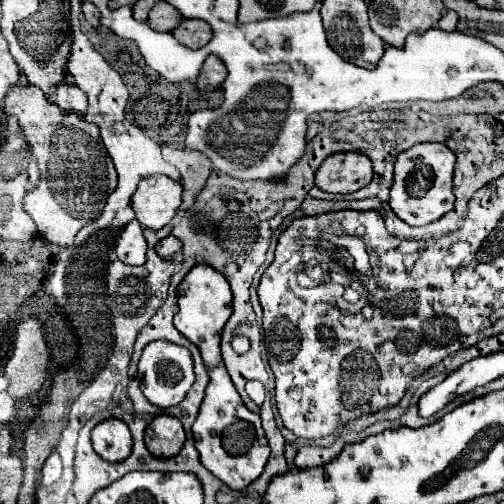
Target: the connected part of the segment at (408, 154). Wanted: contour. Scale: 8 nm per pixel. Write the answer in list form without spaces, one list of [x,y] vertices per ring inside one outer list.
[[[416,144],[396,158],[394,184],[390,188],[390,208],[394,214],[410,226],[424,226],[454,208],[452,172],[456,156],[444,144]]]

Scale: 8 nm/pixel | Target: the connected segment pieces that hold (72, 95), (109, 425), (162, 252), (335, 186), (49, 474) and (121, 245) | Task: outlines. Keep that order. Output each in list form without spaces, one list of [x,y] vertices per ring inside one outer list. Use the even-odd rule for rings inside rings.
[[[58,84],[56,92],[52,94],[52,102],[56,102],[62,112],[76,112],[78,116],[84,116],[88,106],[86,94],[78,86],[68,84]]]
[[[108,418],[94,426],[92,446],[94,452],[106,462],[122,462],[130,456],[132,434],[122,420]]]
[[[172,234],[166,236],[166,238],[162,238],[162,240],[156,244],[158,256],[160,256],[160,258],[166,258],[166,260],[170,260],[170,258],[172,258],[176,252],[180,252],[180,250],[182,250],[182,244],[180,244],[180,240],[174,238]]]
[[[338,152],[320,164],[316,186],[326,192],[348,194],[370,184],[372,174],[372,162],[362,152]]]
[[[54,450],[42,466],[42,484],[50,486],[52,482],[56,482],[60,478],[60,474],[62,474],[62,464],[60,464],[60,456]]]
[[[136,218],[124,226],[120,240],[116,244],[116,256],[132,266],[140,266],[146,262],[146,238]]]

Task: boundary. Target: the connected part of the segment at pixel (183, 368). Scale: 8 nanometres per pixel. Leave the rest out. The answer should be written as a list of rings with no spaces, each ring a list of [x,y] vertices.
[[[166,340],[150,342],[140,356],[138,378],[140,378],[142,394],[152,404],[156,404],[160,408],[180,404],[194,384],[194,366],[192,366],[190,352],[184,346],[178,346],[178,344],[172,344],[172,342],[166,342]]]

